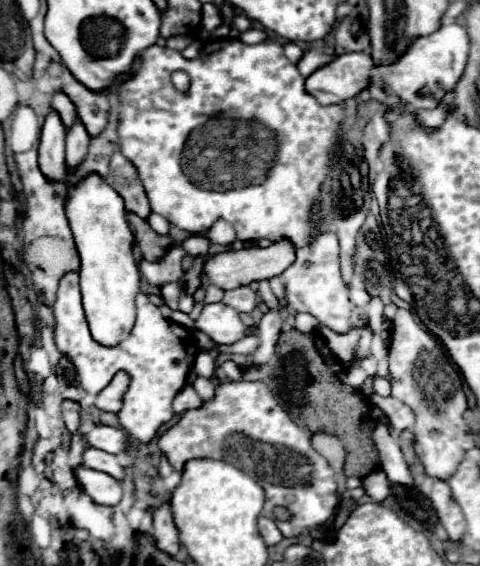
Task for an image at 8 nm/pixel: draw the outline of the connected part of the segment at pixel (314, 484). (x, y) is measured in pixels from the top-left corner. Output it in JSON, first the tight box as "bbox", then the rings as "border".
{"bbox":[159,380,339,538],"border":[[[239,380],[217,386],[211,402],[203,402],[197,410],[187,410],[181,420],[159,438],[159,448],[179,474],[183,474],[183,466],[195,458],[223,460],[249,474],[267,494],[263,516],[273,518],[275,506],[289,510],[291,518],[277,522],[287,538],[299,536],[305,528],[321,526],[333,516],[339,504],[331,466],[313,450],[307,432],[291,420],[263,382]]]}

